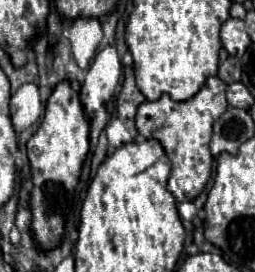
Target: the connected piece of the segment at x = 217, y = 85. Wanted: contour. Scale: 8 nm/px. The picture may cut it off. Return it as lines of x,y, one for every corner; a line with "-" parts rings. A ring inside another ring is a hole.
211,76
191,100
175,102
167,94
163,94
155,102
143,102
137,110
135,122
139,134
143,134
145,138
157,138
163,144
167,158
171,160
171,178
167,188
177,198
177,202
195,200
203,192
211,176
213,156
209,152
209,142
215,120
227,110
225,90
227,84
221,78

